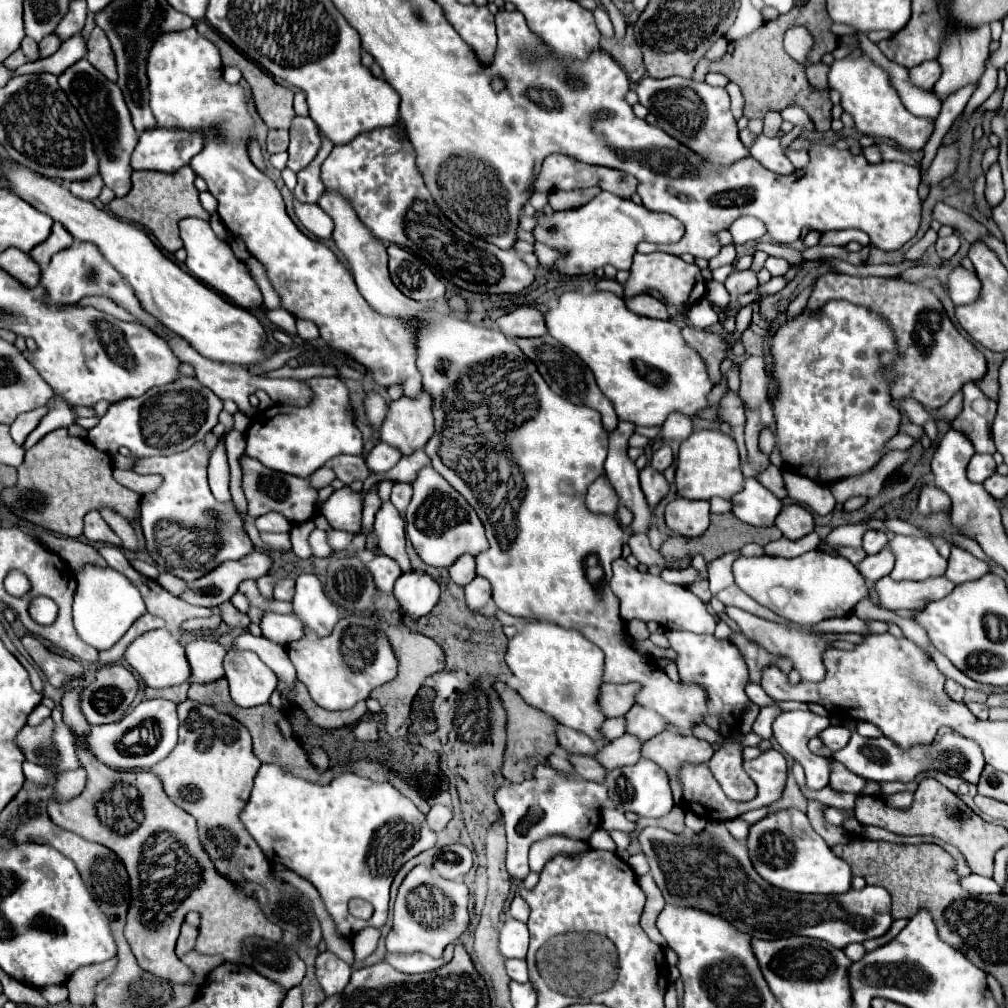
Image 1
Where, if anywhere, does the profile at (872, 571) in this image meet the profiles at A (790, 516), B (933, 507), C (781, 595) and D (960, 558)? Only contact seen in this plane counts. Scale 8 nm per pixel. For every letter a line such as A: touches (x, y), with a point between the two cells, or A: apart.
A: apart
B: apart
C: touches (861, 573)
D: apart

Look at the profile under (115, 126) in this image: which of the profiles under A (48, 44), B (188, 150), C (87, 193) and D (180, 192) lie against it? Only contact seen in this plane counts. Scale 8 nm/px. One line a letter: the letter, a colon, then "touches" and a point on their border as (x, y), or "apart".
A: apart
B: touches (132, 153)
C: touches (101, 178)
D: touches (129, 189)

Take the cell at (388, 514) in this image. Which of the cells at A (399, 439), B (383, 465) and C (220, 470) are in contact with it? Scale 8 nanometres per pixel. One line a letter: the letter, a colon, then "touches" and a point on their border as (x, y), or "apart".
A: apart
B: apart
C: apart

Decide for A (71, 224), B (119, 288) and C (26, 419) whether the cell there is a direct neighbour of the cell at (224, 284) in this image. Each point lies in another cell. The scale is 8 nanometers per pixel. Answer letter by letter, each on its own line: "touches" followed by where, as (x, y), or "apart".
A: touches (217, 291)
B: apart
C: apart

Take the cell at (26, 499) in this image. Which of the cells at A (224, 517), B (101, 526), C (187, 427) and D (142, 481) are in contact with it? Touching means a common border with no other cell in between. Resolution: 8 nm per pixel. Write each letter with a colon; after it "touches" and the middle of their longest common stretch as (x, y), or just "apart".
A: touches (138, 507)
B: touches (84, 518)
C: touches (97, 447)
D: touches (124, 485)

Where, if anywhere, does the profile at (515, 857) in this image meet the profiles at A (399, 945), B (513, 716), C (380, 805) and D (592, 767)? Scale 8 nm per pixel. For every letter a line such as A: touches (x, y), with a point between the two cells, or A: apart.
A: apart
B: touches (530, 778)
C: apart
D: touches (589, 780)

